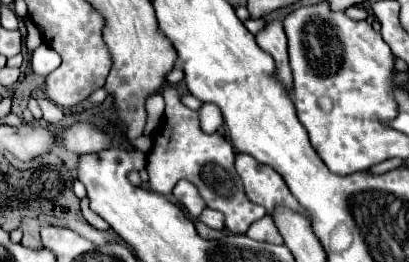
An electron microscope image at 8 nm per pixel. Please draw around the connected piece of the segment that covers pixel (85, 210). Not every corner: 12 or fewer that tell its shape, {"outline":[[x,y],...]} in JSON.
{"outline":[[81,199],[81,213],[95,229],[109,229],[97,213],[89,209],[89,199]]}

